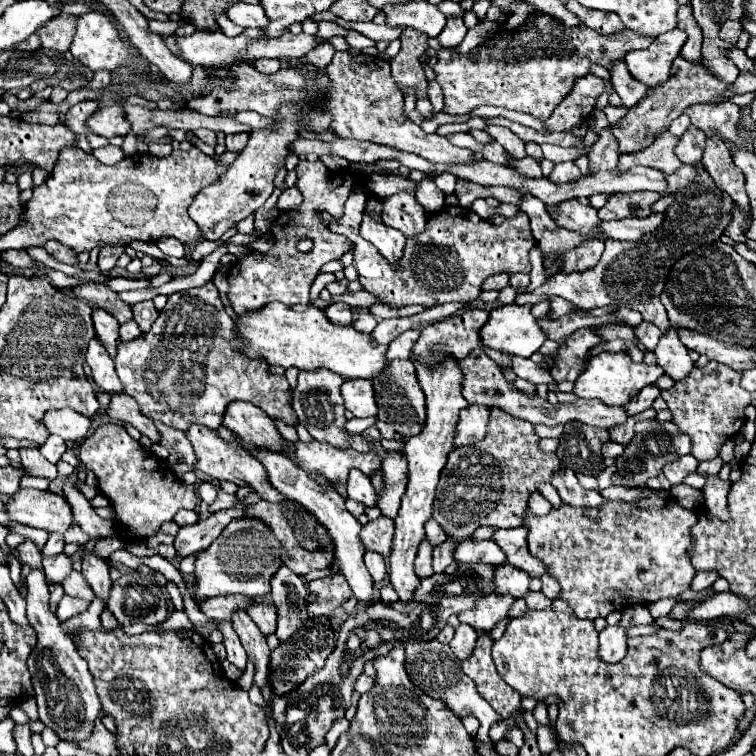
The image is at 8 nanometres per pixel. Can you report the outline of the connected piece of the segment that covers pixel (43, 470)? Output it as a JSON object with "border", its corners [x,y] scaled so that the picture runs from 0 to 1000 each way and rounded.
{"border":[[[26,593],[26,606],[29,606],[29,616],[42,627],[42,630],[58,630],[63,635],[74,632],[74,616],[66,614],[50,593]]]}

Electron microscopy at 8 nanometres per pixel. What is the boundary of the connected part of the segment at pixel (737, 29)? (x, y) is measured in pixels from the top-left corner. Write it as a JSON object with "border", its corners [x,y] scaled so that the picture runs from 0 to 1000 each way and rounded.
{"border":[[[962,26],[952,34],[951,48],[971,60],[975,58],[978,48],[980,45],[980,30],[976,26]]]}

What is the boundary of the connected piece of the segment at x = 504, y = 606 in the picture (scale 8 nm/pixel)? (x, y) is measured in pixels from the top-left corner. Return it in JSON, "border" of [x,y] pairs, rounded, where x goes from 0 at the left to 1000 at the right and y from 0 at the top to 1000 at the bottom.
{"border":[[[651,783],[651,786],[632,791],[624,807],[606,812],[606,820],[635,836],[648,836],[664,817],[672,815],[677,796],[680,796],[677,788],[659,788]]]}

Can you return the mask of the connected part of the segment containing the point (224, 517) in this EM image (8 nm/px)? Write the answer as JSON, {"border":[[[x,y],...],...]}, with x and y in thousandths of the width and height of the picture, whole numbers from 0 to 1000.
{"border":[[[315,667],[307,675],[286,677],[286,680],[275,683],[272,688],[262,690],[262,693],[238,698],[235,706],[233,706],[233,717],[230,717],[235,738],[246,738],[257,730],[272,728],[291,709],[291,704],[304,693],[307,685],[320,685],[323,683],[323,675],[325,675],[325,669]]]}

